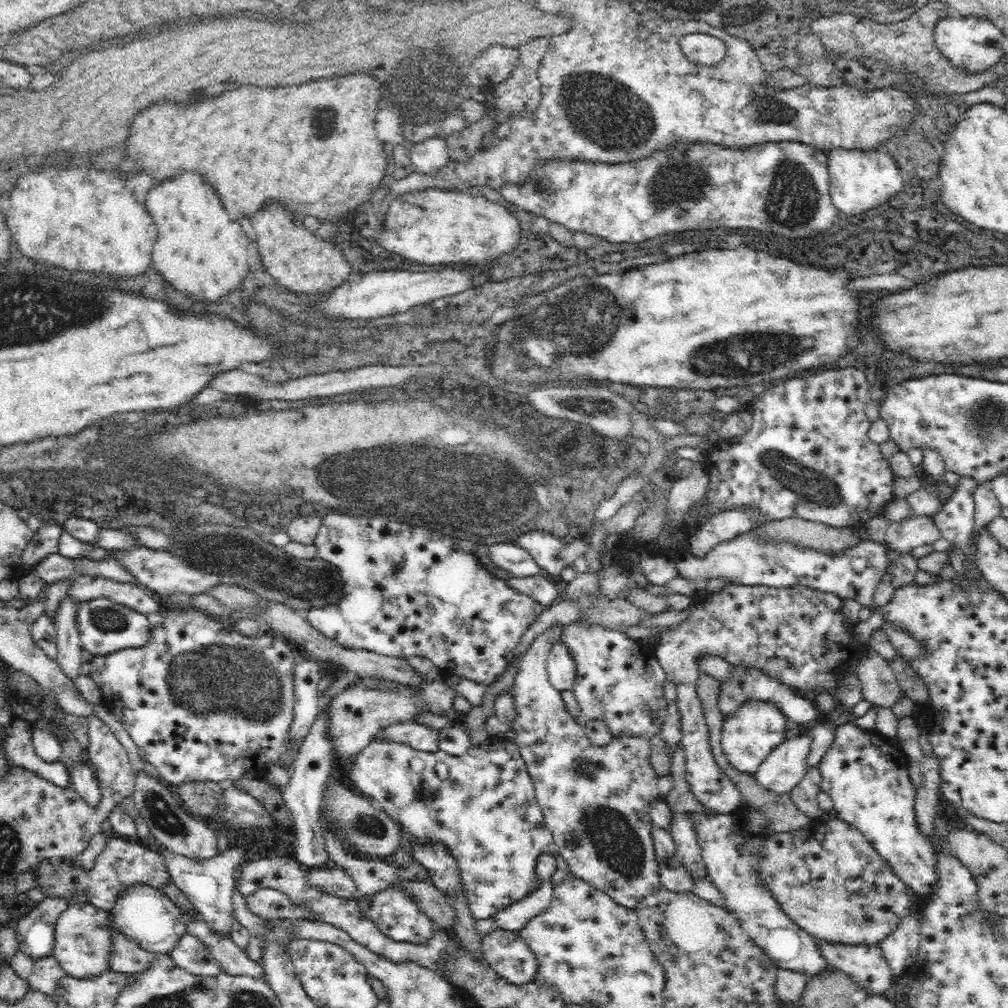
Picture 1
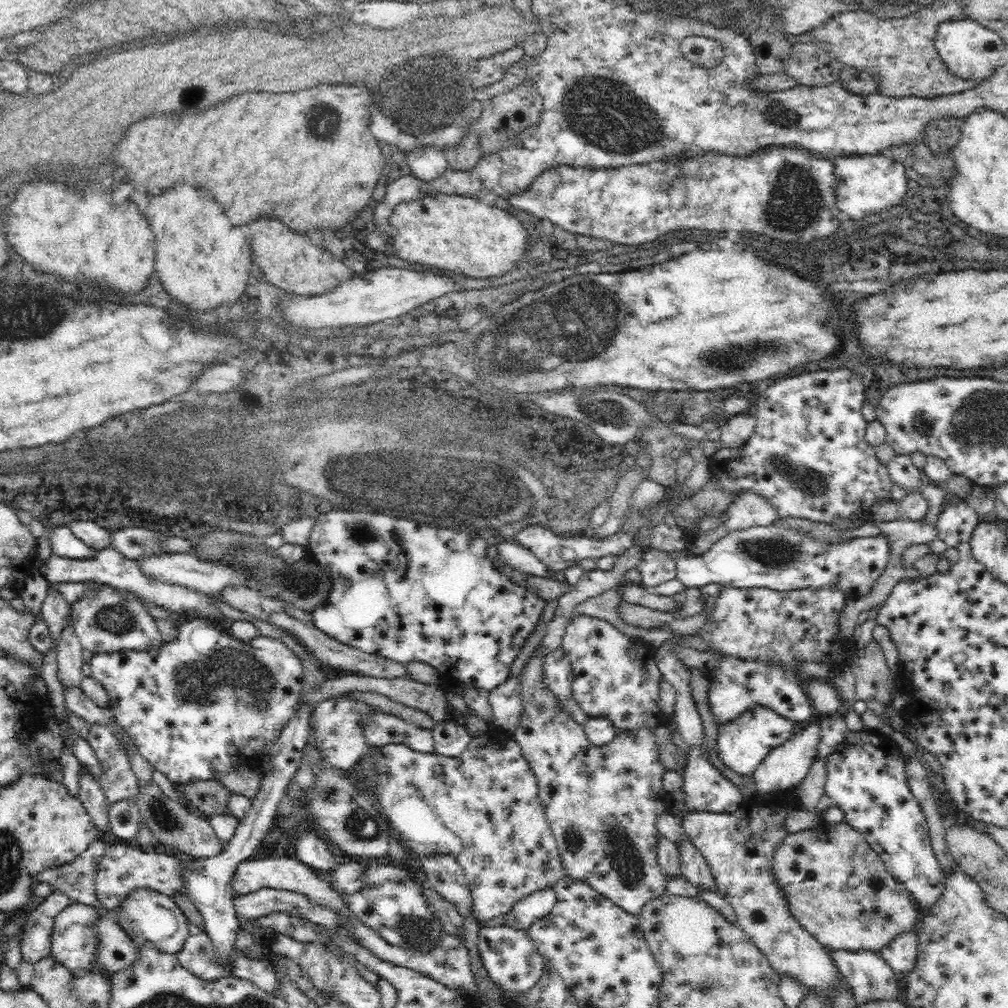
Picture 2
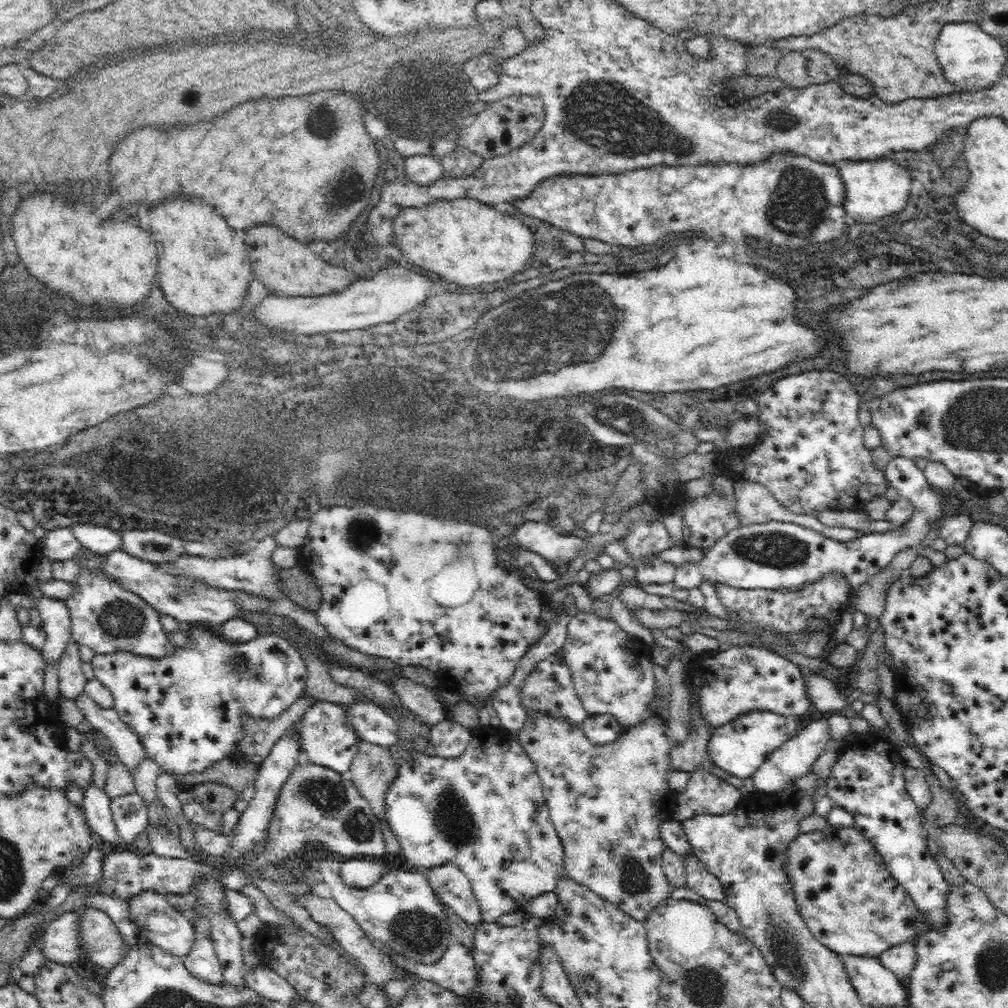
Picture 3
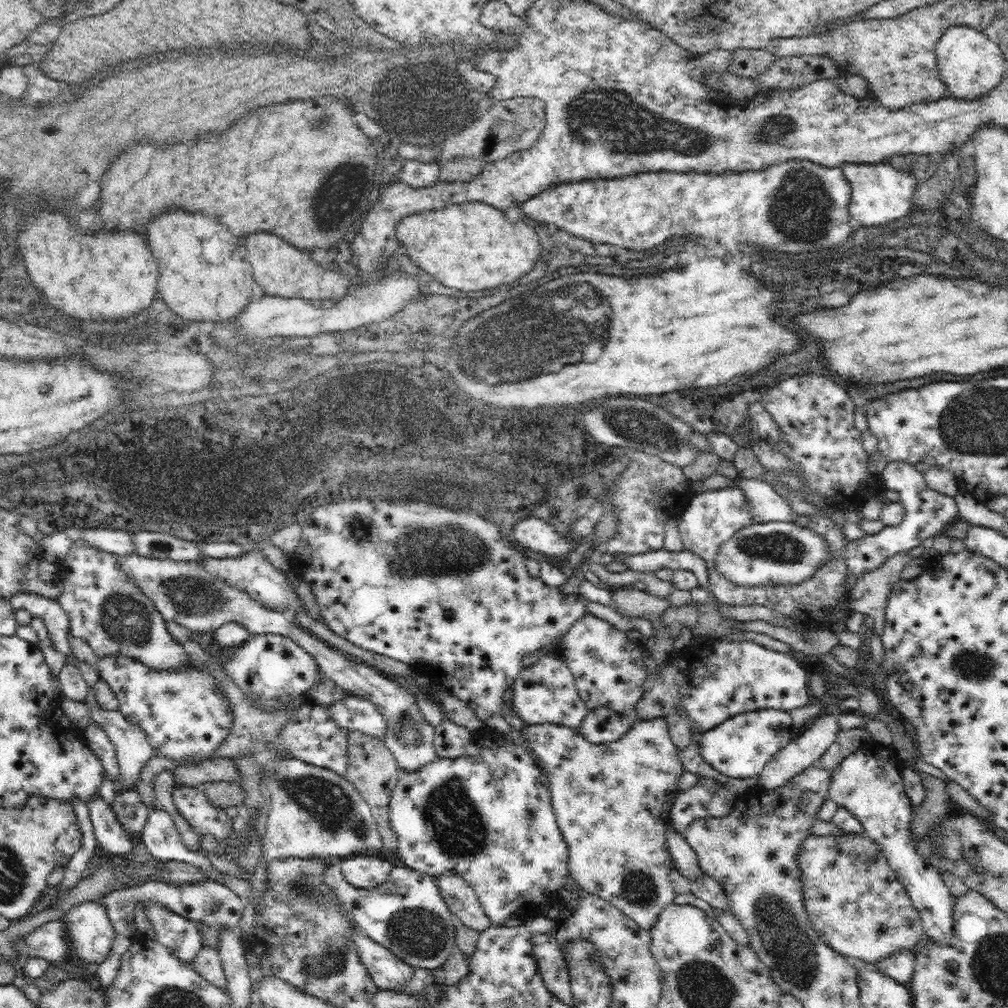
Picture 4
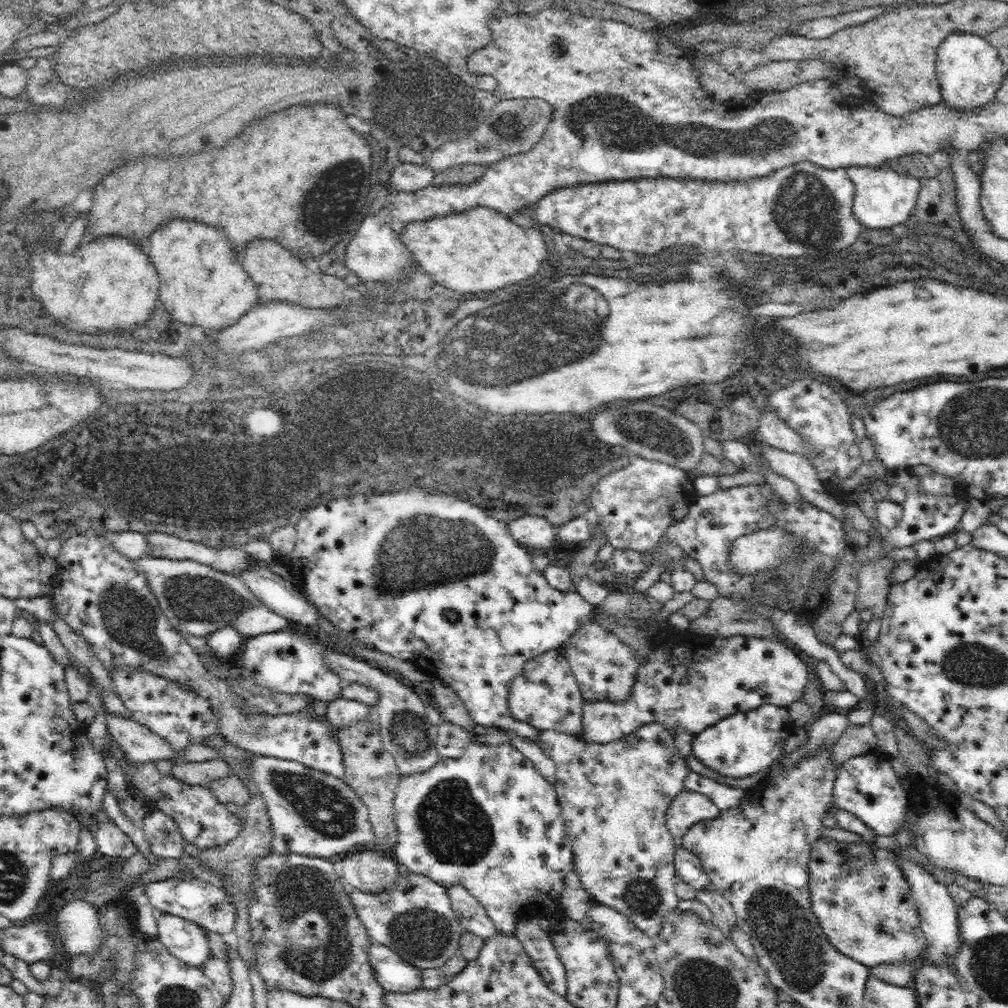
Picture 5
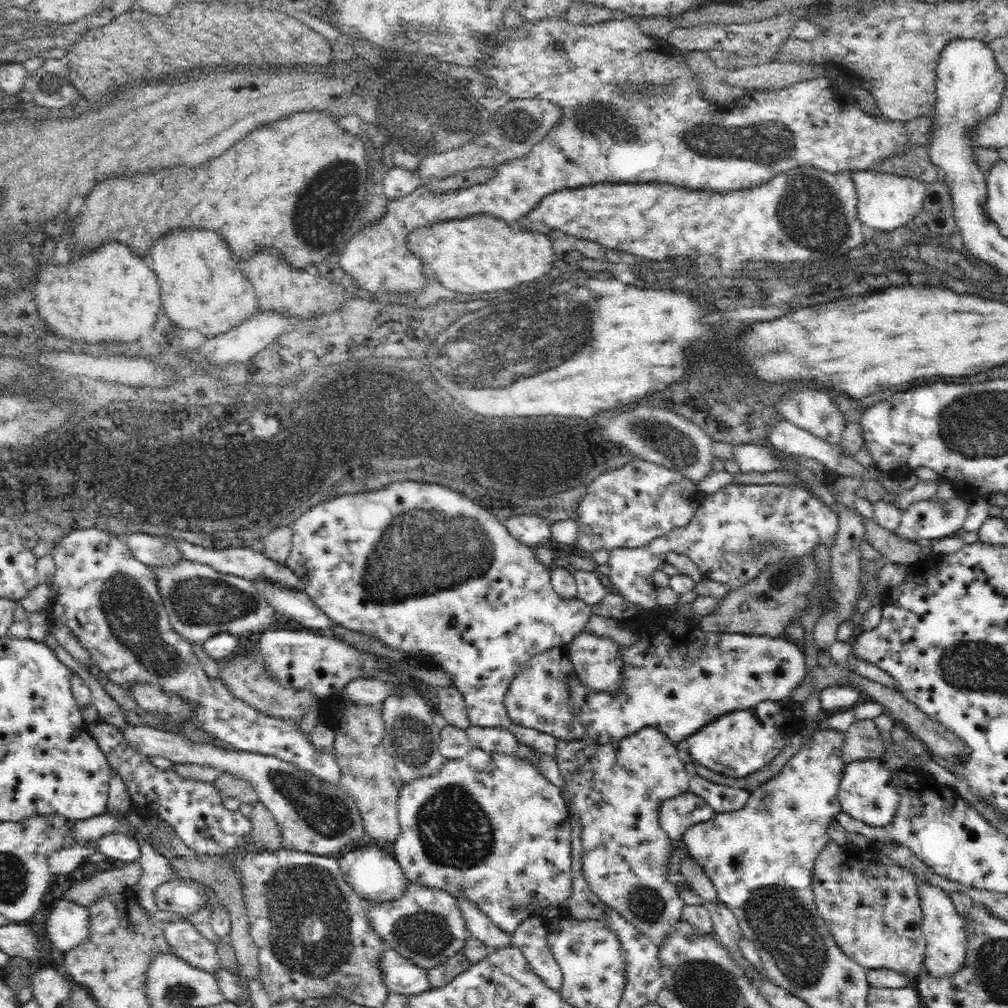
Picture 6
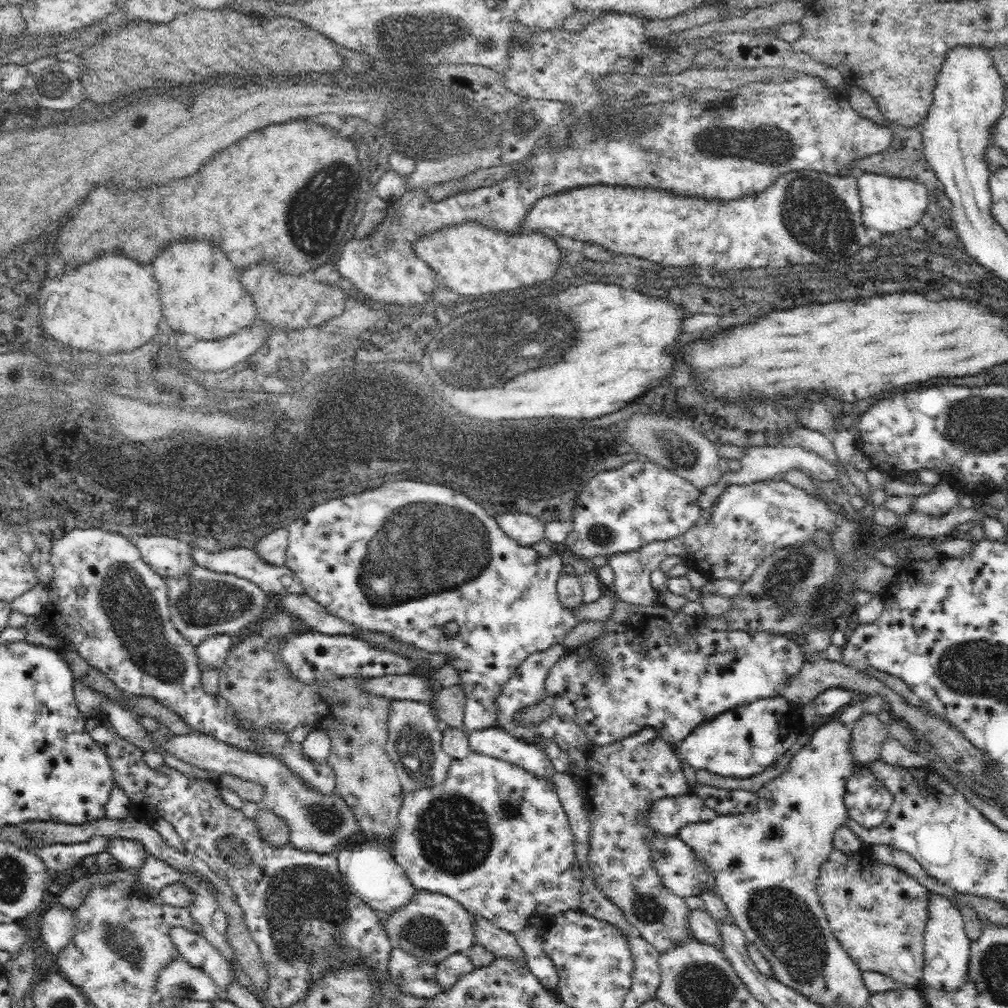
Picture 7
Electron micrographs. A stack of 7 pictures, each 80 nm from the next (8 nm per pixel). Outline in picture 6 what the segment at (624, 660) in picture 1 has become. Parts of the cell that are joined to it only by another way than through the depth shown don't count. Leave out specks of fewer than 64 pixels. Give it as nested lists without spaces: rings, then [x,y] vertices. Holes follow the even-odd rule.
[[[578,633],[567,651],[579,681],[589,692],[616,692],[624,680],[619,644],[607,636]]]

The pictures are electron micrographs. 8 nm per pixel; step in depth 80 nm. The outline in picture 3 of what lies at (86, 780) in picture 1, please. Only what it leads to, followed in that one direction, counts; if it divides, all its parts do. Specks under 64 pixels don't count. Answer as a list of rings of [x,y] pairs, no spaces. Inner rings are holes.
[[[89,784],[84,790],[84,813],[91,832],[98,835],[102,841],[110,843],[114,850],[124,848],[124,842],[118,837],[118,828],[112,817],[111,798],[104,789]]]

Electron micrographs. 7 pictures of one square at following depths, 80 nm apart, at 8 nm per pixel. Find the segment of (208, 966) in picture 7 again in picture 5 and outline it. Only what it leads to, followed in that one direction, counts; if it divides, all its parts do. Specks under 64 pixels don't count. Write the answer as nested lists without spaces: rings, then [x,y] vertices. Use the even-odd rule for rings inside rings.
[[[162,913],[157,915],[157,937],[161,944],[176,958],[183,960],[186,964],[193,967],[200,967],[207,959],[212,957],[209,939],[206,932],[193,921],[172,915]]]

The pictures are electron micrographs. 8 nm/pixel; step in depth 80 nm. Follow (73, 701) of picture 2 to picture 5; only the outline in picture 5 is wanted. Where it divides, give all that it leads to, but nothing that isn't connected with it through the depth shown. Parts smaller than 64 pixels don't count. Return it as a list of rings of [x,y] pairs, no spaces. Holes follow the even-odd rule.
[[[107,713],[107,721],[109,734],[120,745],[129,766],[162,759],[173,760],[183,755],[184,750],[173,750],[169,742],[135,720]]]

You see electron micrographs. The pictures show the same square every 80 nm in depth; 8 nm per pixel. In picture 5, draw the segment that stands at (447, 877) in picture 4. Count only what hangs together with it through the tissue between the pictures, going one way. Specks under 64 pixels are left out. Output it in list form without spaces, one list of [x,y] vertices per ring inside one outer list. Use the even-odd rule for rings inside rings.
[[[462,886],[447,888],[452,910],[463,930],[476,934],[484,941],[498,936],[498,930],[486,909]]]

